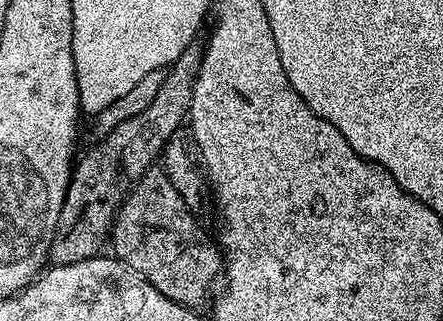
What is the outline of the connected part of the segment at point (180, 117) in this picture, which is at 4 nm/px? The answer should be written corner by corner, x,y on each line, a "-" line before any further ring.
194,44
187,47
180,56
173,61
172,66
165,70
163,85
159,87
155,100
144,112
139,112
139,116
131,116
131,120
123,120
119,128
115,128
110,134
104,135
100,139
94,150
89,150
85,155
80,155
79,161
73,169
73,179
69,181
67,196
64,200
63,212
60,222
57,225
57,235
53,237
53,243
49,249
49,262
54,266
65,264
75,264
88,258
96,258
106,249
111,238
114,217
121,205
125,201
125,195
129,193
134,182
154,165
153,162
162,157
167,140
178,133
186,125
189,109
195,96
195,84
197,83
197,73
201,67
201,55
203,53
200,45

